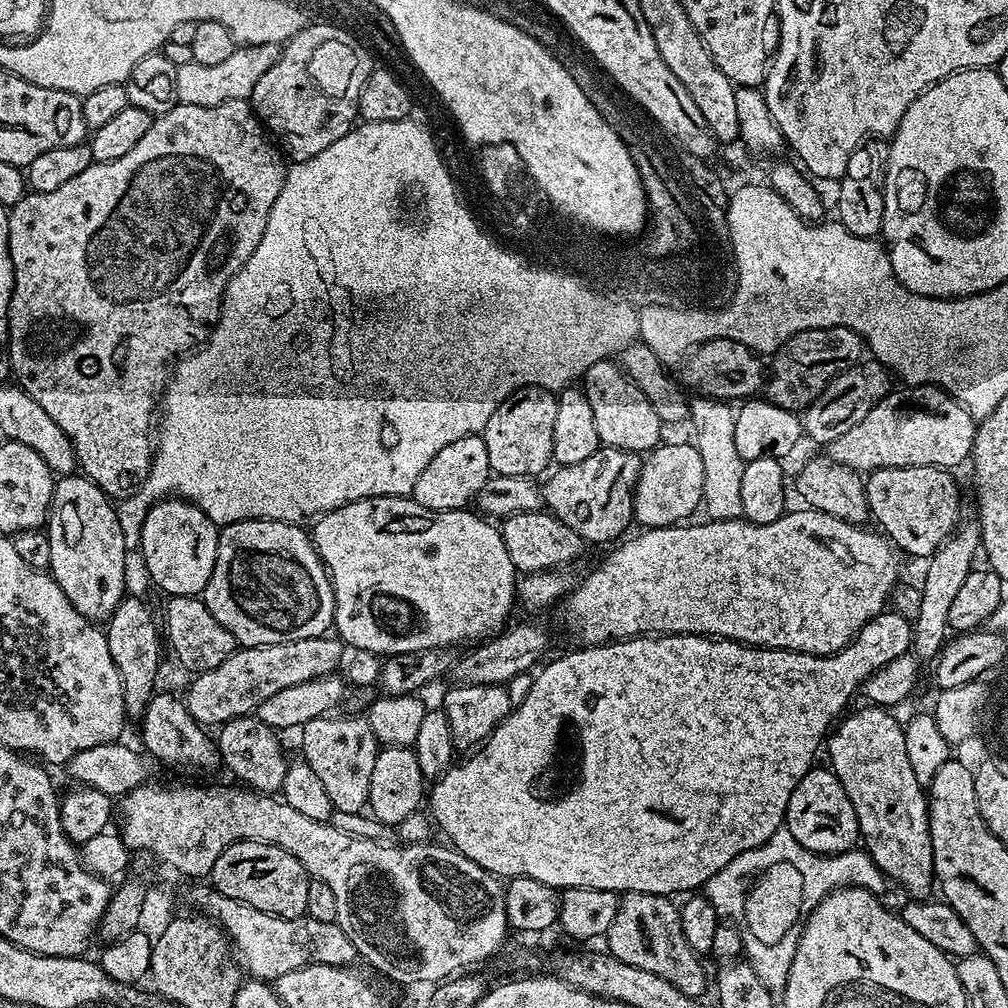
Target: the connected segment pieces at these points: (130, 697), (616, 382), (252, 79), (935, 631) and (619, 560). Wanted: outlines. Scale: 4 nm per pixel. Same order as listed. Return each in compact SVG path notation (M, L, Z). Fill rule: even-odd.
M128 594L108 617L106 635L110 646L110 658L114 658L114 666L118 666L118 678L122 682L124 711L129 717L139 718L143 716L146 706L158 688L156 675L160 672L162 634L158 629L157 619L155 622L151 610L142 601L135 600L132 594Z
M615 359L594 362L594 366L590 366L582 377L582 387L594 409L597 436L603 447L647 454L661 443L662 423L658 414Z
M258 43L238 46L234 54L217 65L205 66L202 63L184 63L176 69L176 99L186 105L218 105L224 101L245 100L251 97L258 79L270 70L281 56L283 45L278 43Z
M965 521L935 555L929 557L924 582L920 584L922 603L920 615L913 623L912 654L922 664L933 663L948 638L948 620L951 603L958 594L959 587L974 570L974 558L981 549L981 530L975 522ZM974 562L974 563L973 563Z
M800 506L797 512L785 511L784 515L769 524L751 524L743 518L708 518L705 521L705 524L681 522L668 528L650 528L641 531L641 536L636 536L633 540L625 539L617 543L611 549L613 552L585 580L583 577L563 601L564 624L568 627L569 634L577 640L575 643L580 646L591 646L606 644L613 640L630 640L633 636L711 636L721 640L737 640L740 644L751 644L753 648L781 648L811 656L832 656L843 650L855 638L856 631L867 620L885 611L890 593L898 583L896 560L892 557L893 545L879 531L871 532L868 526L851 524L842 518L834 517L833 514Z

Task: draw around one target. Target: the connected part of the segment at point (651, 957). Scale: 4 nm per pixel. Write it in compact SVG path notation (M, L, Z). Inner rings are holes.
M625 892L619 897L620 905L614 914L610 930L606 933L607 951L614 958L626 962L626 966L638 966L638 970L650 970L658 978L666 978L682 994L703 997L704 987L710 980L704 977L704 963L701 957L690 950L686 934L682 934L680 909L669 897L645 892Z

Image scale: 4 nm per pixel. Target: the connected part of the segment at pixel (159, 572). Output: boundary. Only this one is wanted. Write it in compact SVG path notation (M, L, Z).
M179 498L156 500L145 512L140 524L140 556L149 578L169 597L200 596L214 570L220 537L217 524L198 506Z

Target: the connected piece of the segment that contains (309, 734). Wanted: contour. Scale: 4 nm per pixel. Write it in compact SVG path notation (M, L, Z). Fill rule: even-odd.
M336 715L320 716L303 725L299 733L300 748L304 751L301 752L302 759L310 766L310 770L314 770L314 774L318 774L322 787L337 813L365 811L378 741L363 715Z

